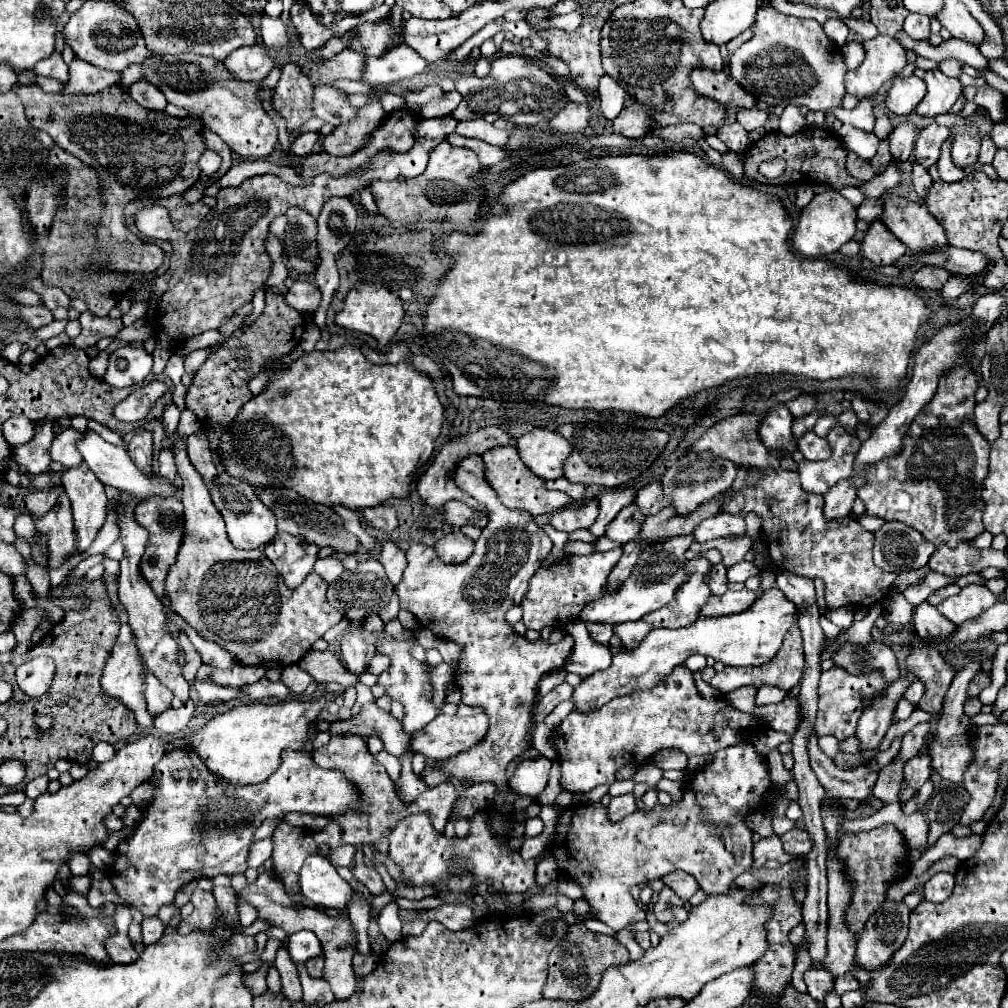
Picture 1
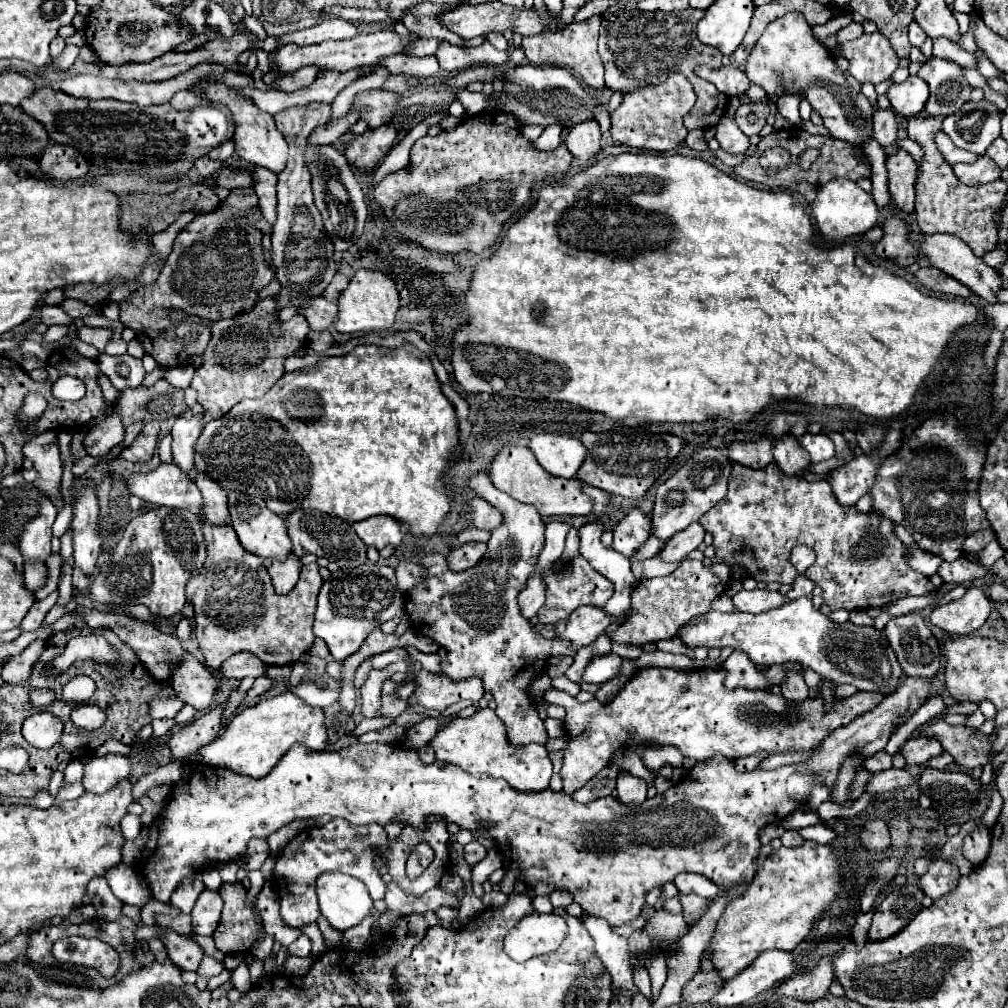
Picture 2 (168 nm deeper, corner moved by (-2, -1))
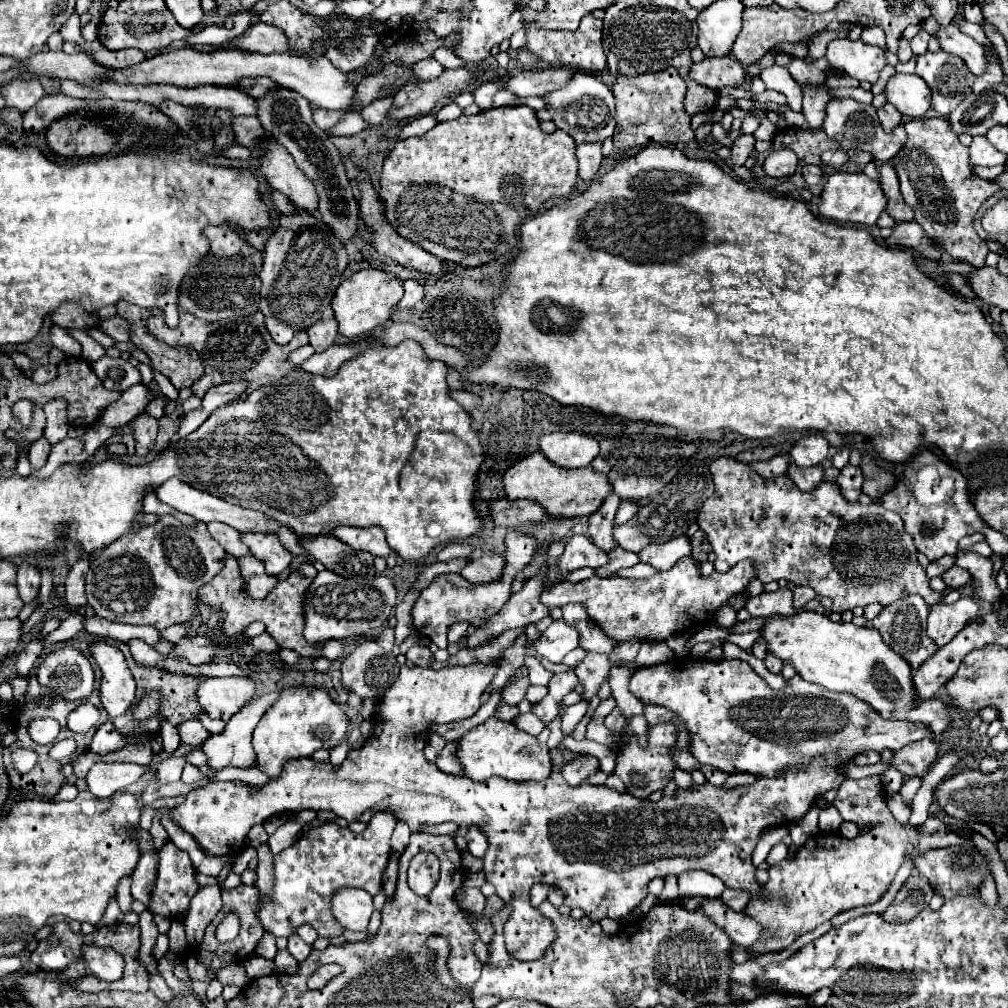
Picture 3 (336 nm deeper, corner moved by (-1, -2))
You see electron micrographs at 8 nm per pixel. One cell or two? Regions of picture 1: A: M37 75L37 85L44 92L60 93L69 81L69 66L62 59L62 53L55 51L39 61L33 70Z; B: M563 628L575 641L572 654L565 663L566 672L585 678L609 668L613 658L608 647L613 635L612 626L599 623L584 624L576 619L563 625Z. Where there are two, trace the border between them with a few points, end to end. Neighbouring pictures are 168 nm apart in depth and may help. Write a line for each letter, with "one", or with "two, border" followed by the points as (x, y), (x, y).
A: two, border (37, 76), (52, 77), (65, 83)
B: two, border (586, 624), (585, 627), (588, 635), (593, 640), (607, 646)

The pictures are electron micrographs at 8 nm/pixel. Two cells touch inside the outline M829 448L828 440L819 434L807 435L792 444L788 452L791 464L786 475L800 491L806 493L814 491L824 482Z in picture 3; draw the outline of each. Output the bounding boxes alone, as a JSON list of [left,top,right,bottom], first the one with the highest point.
[[788,434,830,467],[786,463,825,493]]

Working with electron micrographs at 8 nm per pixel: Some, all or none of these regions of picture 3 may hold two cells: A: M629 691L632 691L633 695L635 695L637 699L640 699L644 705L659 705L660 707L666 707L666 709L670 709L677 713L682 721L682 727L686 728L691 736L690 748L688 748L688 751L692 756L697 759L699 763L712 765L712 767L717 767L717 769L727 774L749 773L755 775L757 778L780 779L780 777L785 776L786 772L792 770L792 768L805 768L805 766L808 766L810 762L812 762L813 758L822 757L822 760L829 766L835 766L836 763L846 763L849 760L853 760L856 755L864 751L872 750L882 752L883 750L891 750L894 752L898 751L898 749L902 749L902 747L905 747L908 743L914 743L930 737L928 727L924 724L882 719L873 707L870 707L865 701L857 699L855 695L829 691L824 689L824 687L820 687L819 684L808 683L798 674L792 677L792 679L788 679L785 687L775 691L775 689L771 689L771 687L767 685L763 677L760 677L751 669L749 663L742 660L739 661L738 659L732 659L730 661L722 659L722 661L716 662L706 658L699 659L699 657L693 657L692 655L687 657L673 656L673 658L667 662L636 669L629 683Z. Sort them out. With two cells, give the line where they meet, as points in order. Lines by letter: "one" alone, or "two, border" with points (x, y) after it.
A: one

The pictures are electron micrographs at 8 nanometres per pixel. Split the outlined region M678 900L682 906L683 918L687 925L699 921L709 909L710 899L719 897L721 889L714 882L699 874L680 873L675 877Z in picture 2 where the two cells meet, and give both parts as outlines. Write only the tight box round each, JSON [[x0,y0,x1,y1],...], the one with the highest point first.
[[674,873,721,900],[678,894,710,925]]

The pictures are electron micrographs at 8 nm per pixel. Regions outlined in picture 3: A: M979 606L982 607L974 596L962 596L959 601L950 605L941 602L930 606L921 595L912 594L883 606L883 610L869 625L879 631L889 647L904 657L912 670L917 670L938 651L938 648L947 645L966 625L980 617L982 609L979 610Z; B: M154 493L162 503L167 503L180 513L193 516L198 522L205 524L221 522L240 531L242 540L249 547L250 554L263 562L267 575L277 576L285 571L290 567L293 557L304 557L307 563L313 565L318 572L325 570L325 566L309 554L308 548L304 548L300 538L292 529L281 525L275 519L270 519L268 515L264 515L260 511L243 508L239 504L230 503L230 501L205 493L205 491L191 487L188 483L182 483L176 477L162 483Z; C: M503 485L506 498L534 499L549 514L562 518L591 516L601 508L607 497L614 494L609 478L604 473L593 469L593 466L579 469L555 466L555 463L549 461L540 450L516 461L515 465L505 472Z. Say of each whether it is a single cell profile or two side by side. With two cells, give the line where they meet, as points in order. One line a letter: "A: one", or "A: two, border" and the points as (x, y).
A: two, border (930, 606), (925, 632), (938, 647)
B: two, border (241, 532), (254, 531), (274, 534), (292, 557)
C: one

